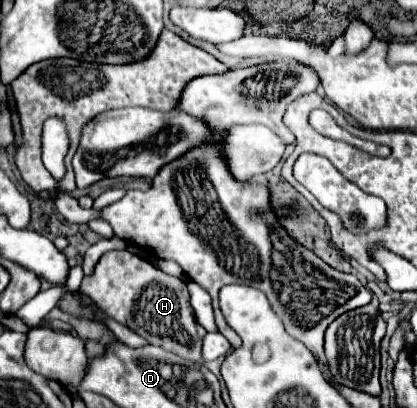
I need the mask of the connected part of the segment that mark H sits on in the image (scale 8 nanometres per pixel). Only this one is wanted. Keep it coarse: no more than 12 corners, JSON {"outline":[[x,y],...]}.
{"outline":[[107,251],[81,293],[165,351],[203,361],[185,279]]}

